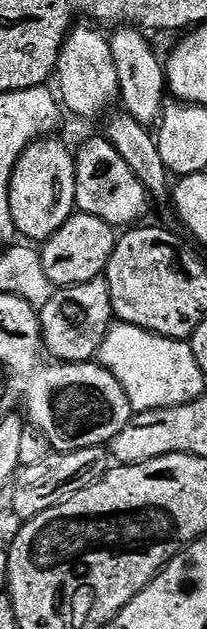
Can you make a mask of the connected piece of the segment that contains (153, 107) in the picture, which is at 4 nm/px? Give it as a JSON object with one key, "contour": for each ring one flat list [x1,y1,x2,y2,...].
{"contour":[[119,26,110,33,111,53,117,66,119,83,119,100,122,111,128,112,137,122,148,126,158,125,165,107,167,91,167,74,164,61,159,60,155,48,146,40,144,33,135,26]]}

